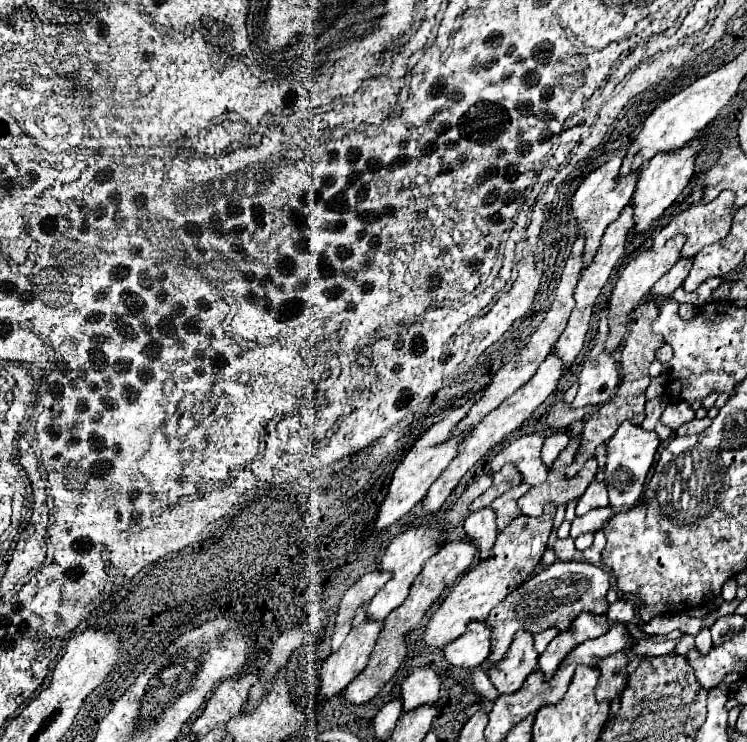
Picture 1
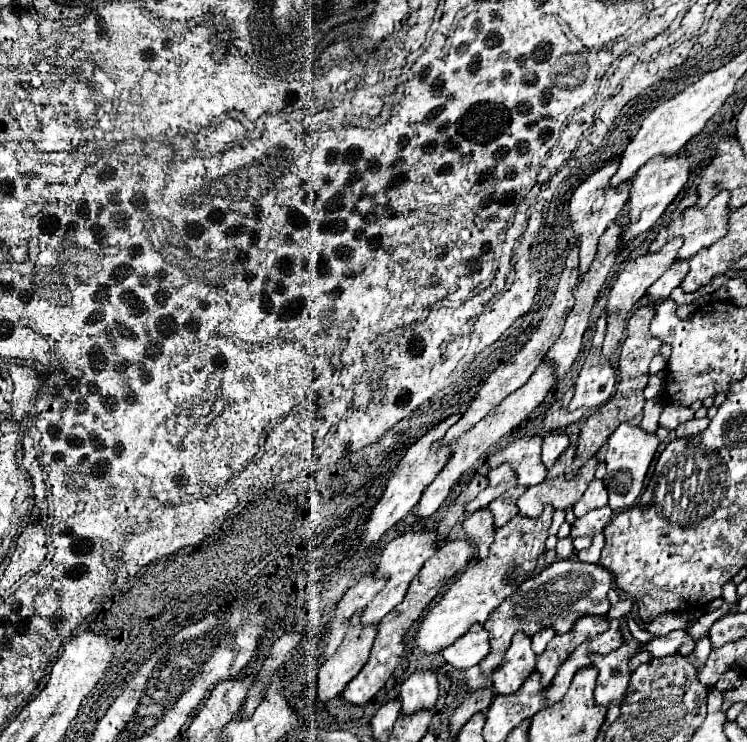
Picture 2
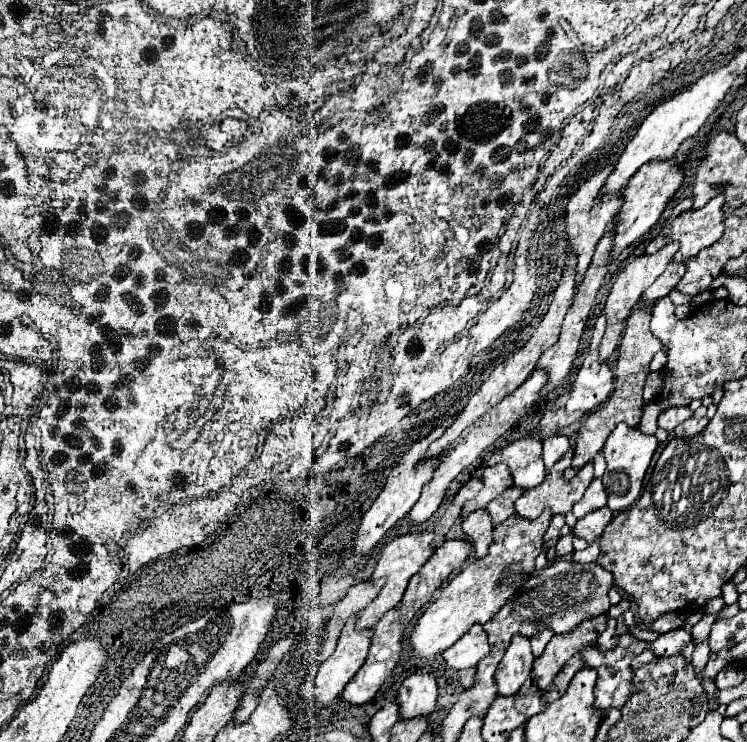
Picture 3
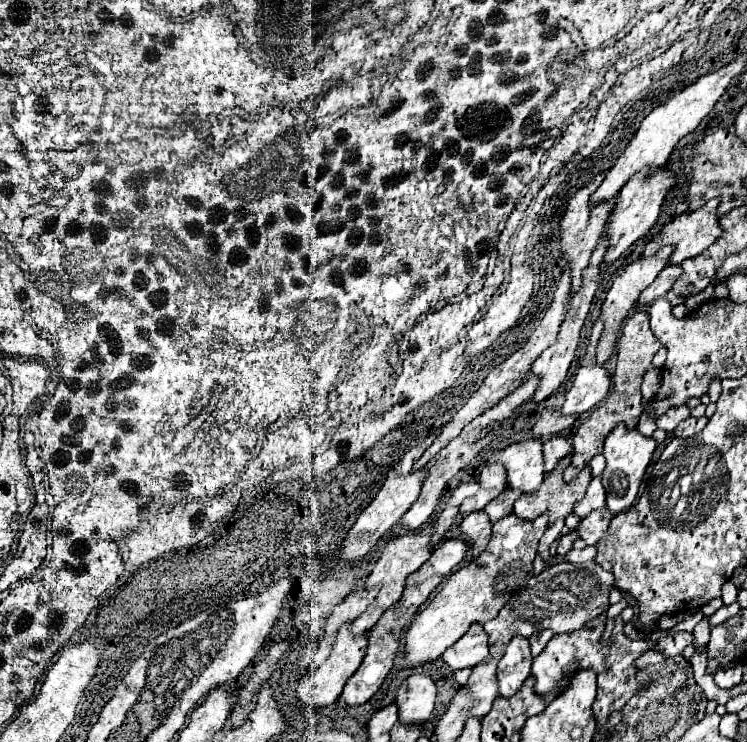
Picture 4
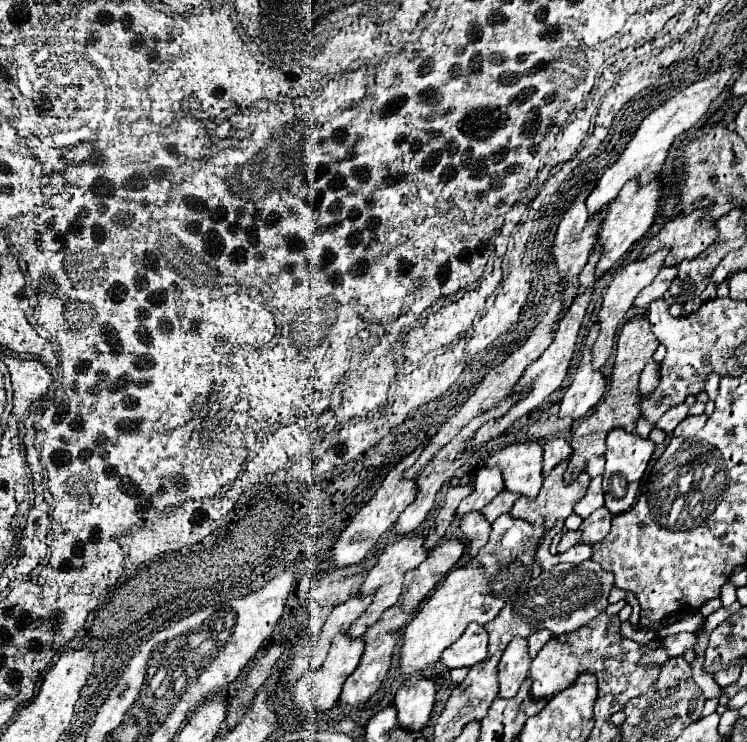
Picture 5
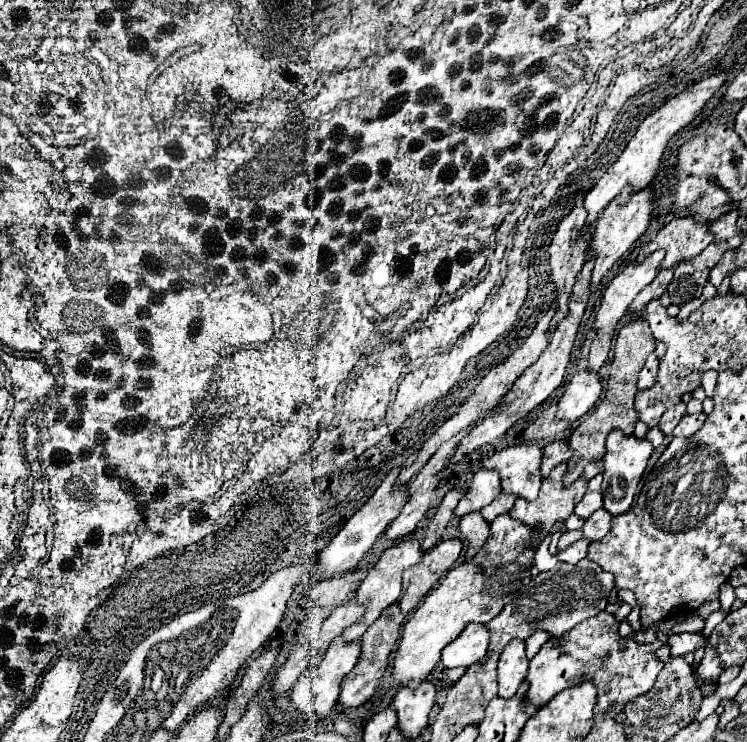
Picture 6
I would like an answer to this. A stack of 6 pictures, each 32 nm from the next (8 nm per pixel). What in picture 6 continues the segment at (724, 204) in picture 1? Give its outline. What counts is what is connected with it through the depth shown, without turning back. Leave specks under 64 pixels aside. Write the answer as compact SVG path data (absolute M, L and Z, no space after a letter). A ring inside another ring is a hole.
M690 216L674 218L648 242L644 252L652 254L660 248L666 250L662 268L672 268L678 262L692 260L714 240L714 234L708 230L708 226L710 224L698 224Z

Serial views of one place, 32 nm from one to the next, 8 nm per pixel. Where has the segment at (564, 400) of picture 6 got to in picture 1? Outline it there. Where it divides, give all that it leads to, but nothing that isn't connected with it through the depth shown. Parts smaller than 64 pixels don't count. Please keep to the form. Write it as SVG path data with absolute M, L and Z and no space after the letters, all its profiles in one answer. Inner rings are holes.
M602 316L600 318L600 328L594 338L594 348L588 354L588 360L584 362L584 368L580 372L580 390L578 396L574 398L572 406L598 406L604 402L610 402L616 386L620 382L620 370L618 362L612 358L610 352L606 352L606 336L608 336L608 322Z

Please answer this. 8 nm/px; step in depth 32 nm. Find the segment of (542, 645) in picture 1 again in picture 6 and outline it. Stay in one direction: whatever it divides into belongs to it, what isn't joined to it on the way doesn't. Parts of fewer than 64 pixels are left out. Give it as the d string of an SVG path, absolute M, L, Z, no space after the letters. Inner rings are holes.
M546 630L534 632L534 634L526 640L526 654L528 654L530 658L534 658L534 656L538 654L538 650L542 648L542 644L544 644L548 638L550 638L550 634L548 634Z

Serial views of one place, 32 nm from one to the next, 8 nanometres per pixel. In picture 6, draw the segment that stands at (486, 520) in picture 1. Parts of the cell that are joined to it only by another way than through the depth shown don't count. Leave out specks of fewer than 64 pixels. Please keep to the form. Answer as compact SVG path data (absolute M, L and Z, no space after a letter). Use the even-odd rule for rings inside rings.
M470 512L460 518L460 532L466 540L466 558L472 558L488 540L490 524L480 516L480 512Z

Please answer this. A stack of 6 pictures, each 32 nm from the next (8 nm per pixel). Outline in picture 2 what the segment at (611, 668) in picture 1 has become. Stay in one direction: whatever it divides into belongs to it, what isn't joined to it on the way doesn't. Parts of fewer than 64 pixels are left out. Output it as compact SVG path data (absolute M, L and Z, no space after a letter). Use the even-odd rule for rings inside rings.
M622 622L622 632L624 632L624 644L612 654L606 656L594 656L592 664L598 668L598 679L594 690L596 704L610 706L610 704L620 704L624 700L624 694L628 690L630 682L630 672L628 672L628 662L630 658L640 650L640 642L632 638L628 632L626 622Z

